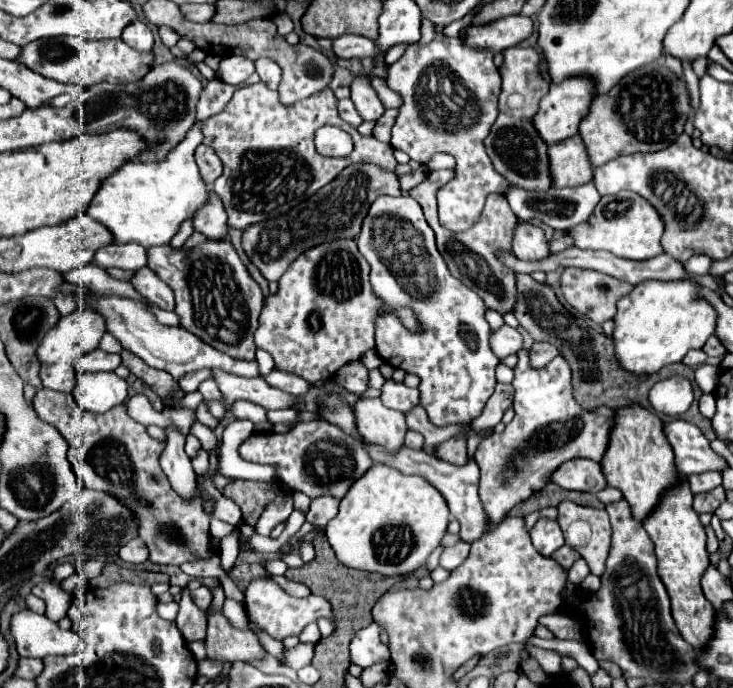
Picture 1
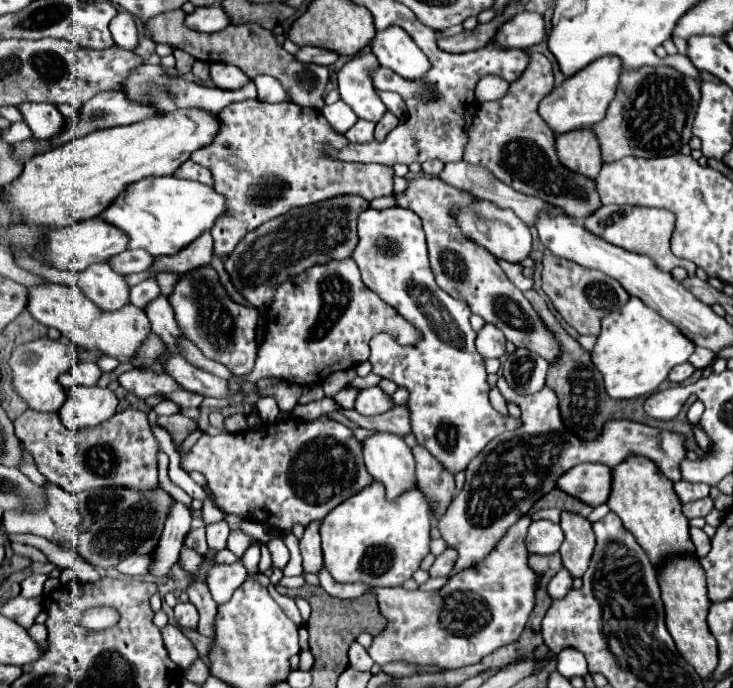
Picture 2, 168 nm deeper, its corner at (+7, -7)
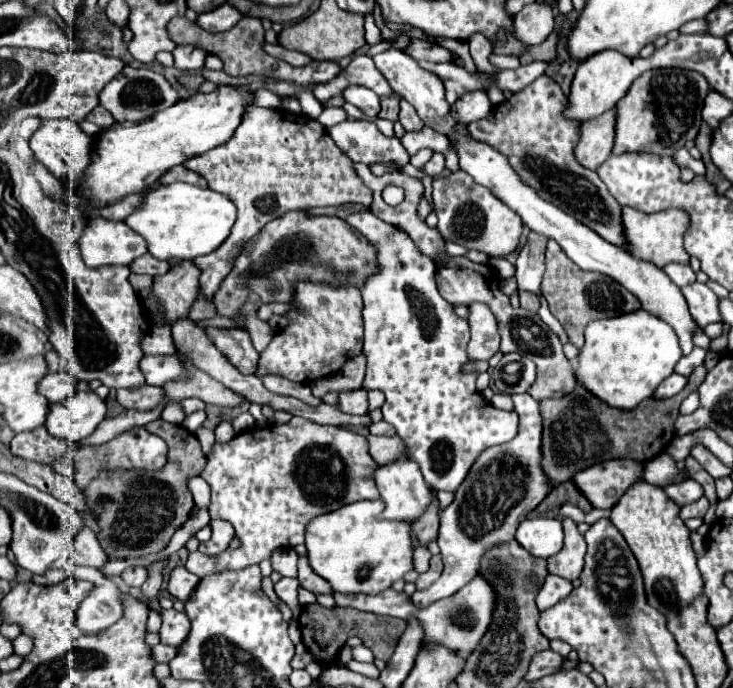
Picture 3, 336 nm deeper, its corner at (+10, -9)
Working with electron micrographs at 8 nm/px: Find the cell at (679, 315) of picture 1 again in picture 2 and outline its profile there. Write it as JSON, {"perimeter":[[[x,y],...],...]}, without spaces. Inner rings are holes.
{"perimeter":[[[632,296],[624,308],[610,312],[602,320],[602,332],[592,350],[592,362],[604,376],[606,392],[620,400],[654,392],[668,378],[668,372],[676,364],[686,362],[694,350],[696,346],[692,346],[688,336],[680,334],[672,322],[666,322],[658,312],[652,312],[642,300]]]}

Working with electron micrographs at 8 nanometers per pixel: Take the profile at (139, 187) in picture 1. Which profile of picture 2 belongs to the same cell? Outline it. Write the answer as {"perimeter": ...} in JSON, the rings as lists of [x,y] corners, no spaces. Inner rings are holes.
{"perimeter":[[[148,176],[124,188],[124,192],[100,214],[102,220],[116,224],[128,236],[128,248],[142,248],[152,256],[176,254],[196,240],[224,212],[224,196],[200,182],[176,176]]]}

